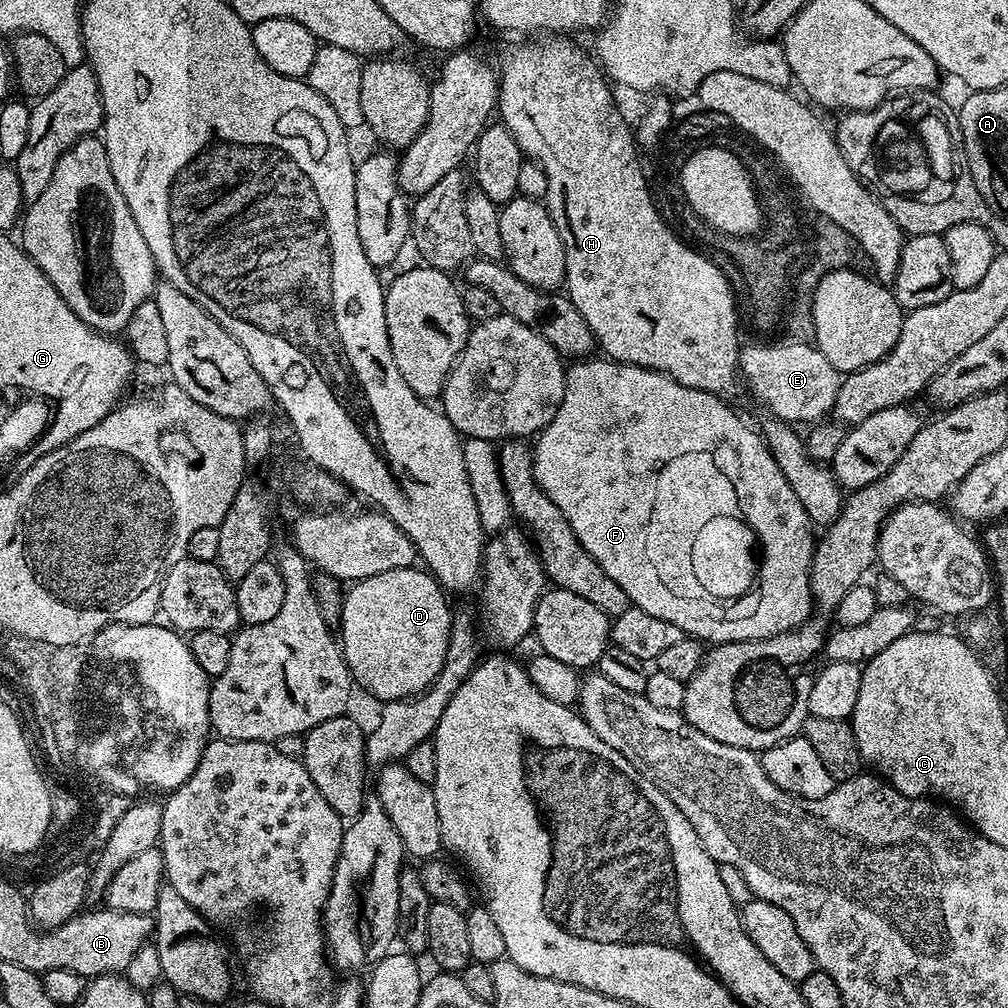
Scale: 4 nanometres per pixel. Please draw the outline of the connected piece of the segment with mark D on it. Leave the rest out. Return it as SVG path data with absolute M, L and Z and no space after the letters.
M420 566L391 568L382 574L355 581L345 591L338 625L338 640L353 681L359 687L361 684L370 695L377 696L380 702L406 700L423 694L442 670L446 658L454 619L447 599L449 597L436 577Z

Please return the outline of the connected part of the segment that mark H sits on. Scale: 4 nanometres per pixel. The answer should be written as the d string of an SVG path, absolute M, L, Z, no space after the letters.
M548 34L543 37L544 40L541 44L520 44L513 52L508 52L501 58L500 64L498 63L498 116L502 123L508 127L510 134L514 134L514 138L518 142L521 152L529 161L535 161L539 164L541 170L545 172L548 179L548 194L546 197L546 207L549 214L552 215L554 226L558 230L558 234L564 243L564 253L566 254L566 274L564 275L564 284L566 285L566 295L571 300L572 305L578 310L578 314L582 314L582 318L586 318L586 326L590 326L590 330L596 335L596 342L599 351L603 353L607 359L614 360L618 364L633 364L639 368L649 368L652 372L663 372L665 376L669 376L672 380L676 380L682 386L690 386L694 390L702 390L703 392L712 392L715 396L721 398L729 398L736 392L736 387L741 387L742 377L740 374L740 353L742 351L742 343L740 344L740 328L736 325L736 300L734 295L733 285L730 283L729 277L723 268L719 268L715 262L707 255L695 252L688 244L683 244L674 233L668 229L668 224L664 221L662 213L656 209L656 204L652 201L652 192L648 189L648 180L644 177L644 172L640 169L640 164L636 161L636 148L638 149L638 141L634 135L633 125L622 118L619 113L619 108L613 103L613 89L610 87L609 81L606 79L605 73L602 71L601 65L597 63L591 55L587 56L578 45L575 44L575 39L569 38L564 34Z

